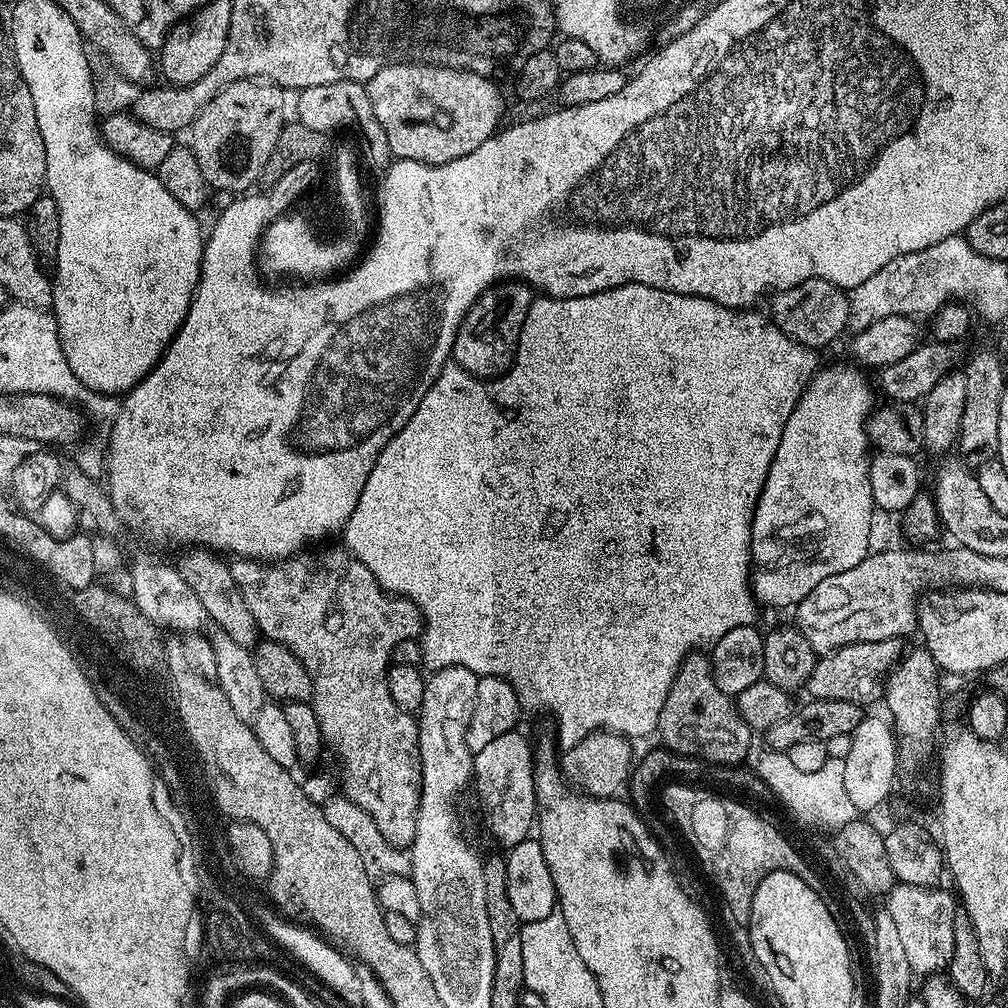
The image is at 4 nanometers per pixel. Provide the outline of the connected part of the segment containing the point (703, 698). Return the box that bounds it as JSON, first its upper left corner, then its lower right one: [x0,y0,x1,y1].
[658,650,754,765]

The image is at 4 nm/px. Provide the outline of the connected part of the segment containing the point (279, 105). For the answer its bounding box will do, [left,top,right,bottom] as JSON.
[190,80,286,194]

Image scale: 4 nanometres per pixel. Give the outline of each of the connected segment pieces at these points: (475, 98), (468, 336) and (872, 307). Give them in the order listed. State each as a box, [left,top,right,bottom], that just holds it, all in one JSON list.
[[366,62,504,164],[451,282,534,378],[848,250,932,330]]

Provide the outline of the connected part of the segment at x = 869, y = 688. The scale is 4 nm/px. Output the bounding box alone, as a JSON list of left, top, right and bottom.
[806,638,902,706]

